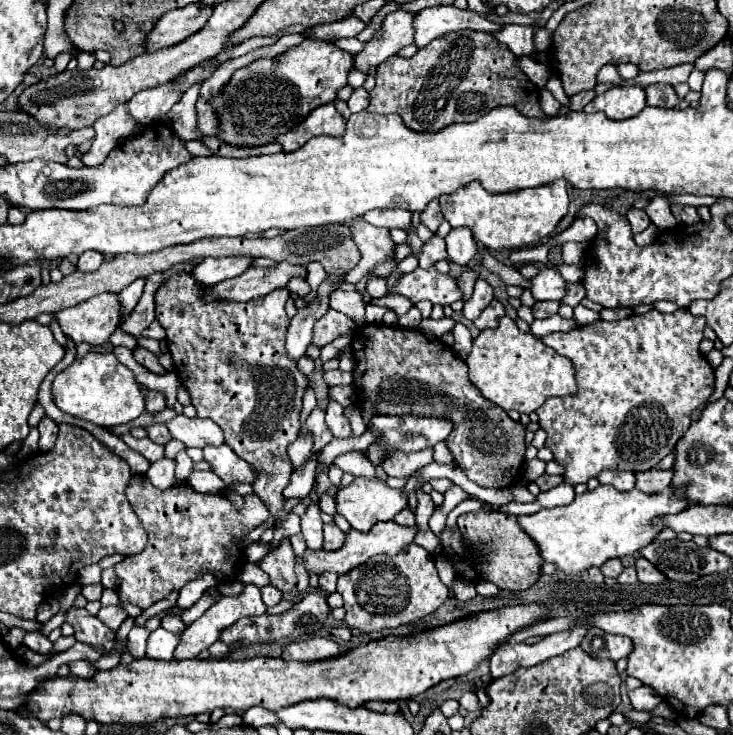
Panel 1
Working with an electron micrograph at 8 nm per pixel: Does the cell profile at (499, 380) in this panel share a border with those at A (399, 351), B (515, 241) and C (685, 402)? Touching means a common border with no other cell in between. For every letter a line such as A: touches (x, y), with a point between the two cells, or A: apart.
A: touches (480, 390)
B: apart
C: touches (574, 369)

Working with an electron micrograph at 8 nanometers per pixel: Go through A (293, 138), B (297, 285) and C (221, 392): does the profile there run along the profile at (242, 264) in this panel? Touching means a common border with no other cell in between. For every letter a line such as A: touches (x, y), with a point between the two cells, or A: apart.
A: apart
B: apart
C: touches (198, 281)

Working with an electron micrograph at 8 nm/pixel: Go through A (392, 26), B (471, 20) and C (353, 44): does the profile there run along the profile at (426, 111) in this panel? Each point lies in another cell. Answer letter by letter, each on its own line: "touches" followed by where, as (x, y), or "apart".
A: touches (386, 59)
B: touches (457, 31)
C: apart

